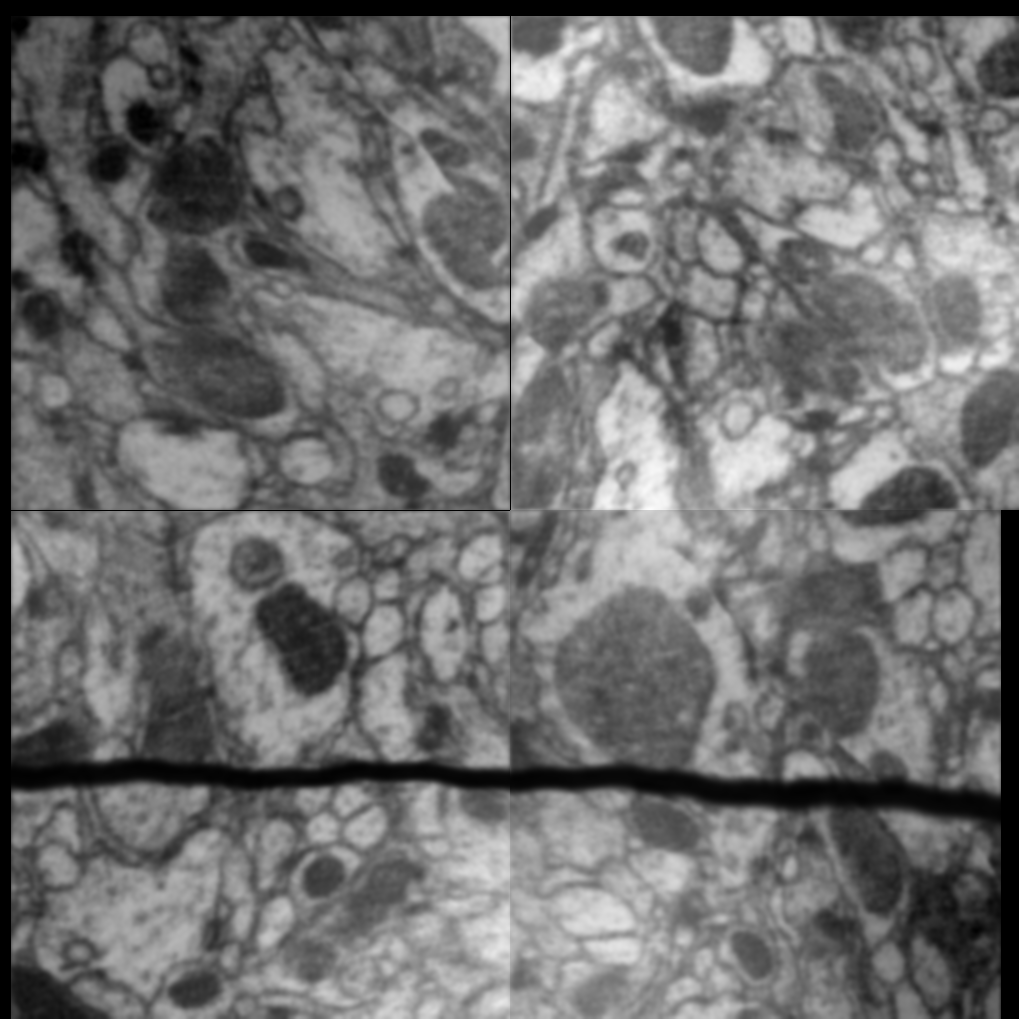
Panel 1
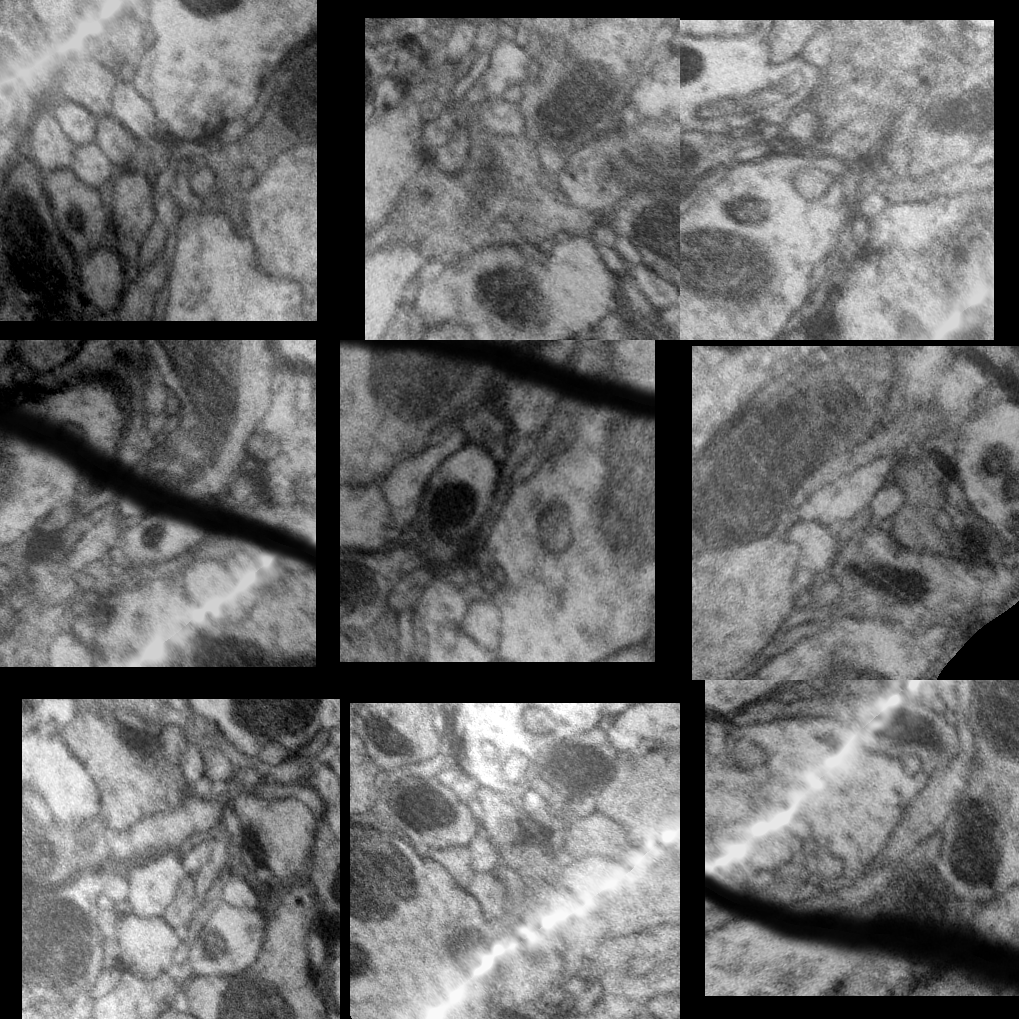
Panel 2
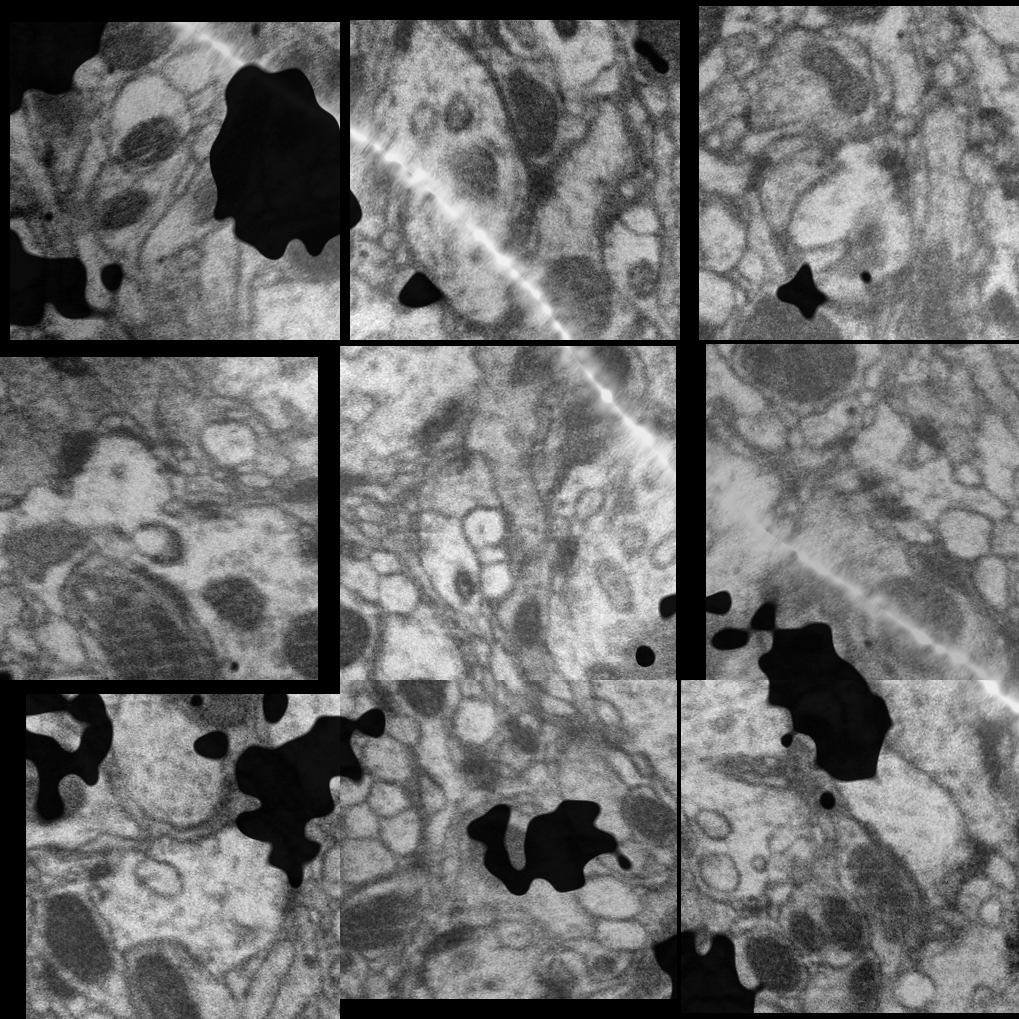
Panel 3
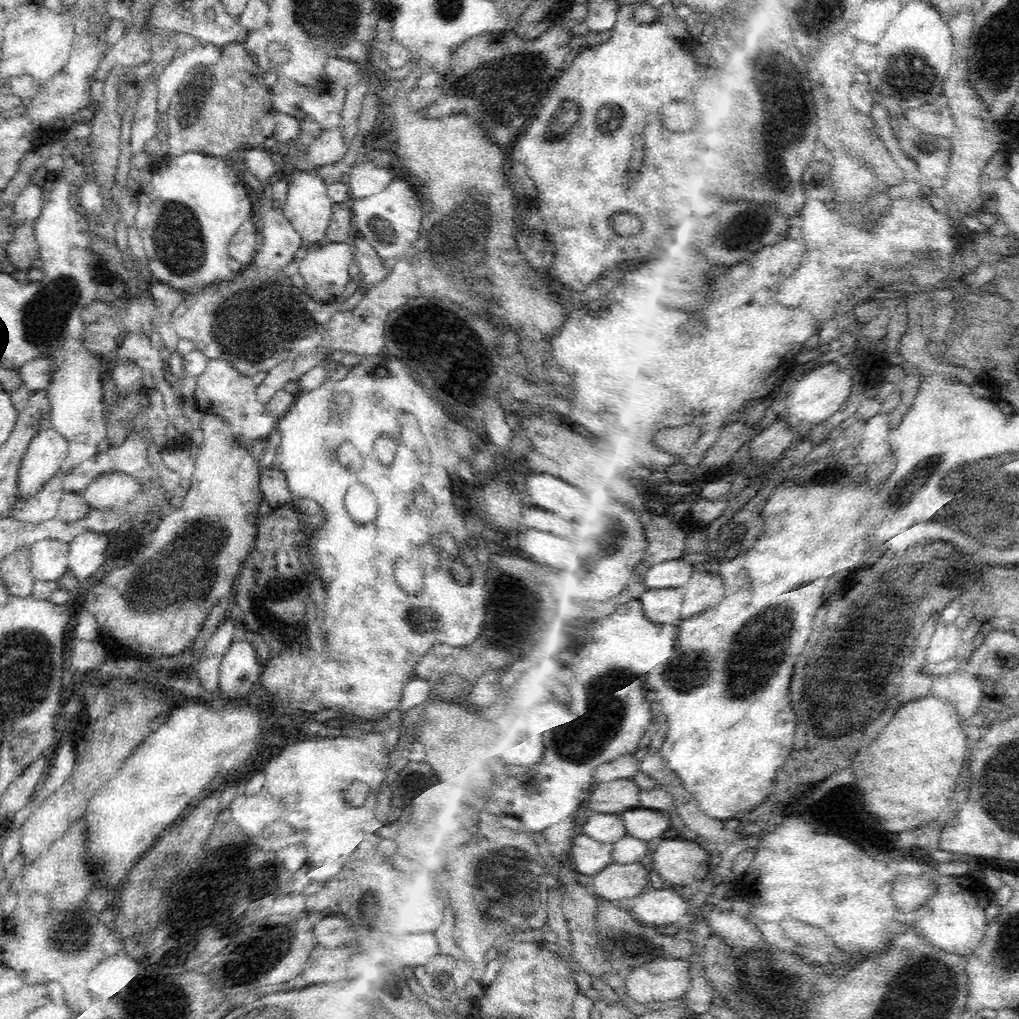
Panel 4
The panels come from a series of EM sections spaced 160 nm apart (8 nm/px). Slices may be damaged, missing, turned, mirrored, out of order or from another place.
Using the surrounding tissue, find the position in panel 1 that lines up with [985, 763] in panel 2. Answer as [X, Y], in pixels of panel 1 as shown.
[206, 236]

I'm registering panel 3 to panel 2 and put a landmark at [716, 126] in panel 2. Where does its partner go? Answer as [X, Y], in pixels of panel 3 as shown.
[517, 52]

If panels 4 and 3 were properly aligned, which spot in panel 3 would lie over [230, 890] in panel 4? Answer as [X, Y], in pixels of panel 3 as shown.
[822, 916]

